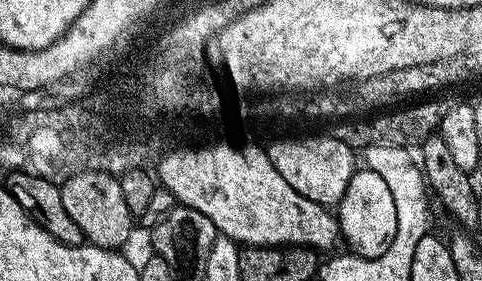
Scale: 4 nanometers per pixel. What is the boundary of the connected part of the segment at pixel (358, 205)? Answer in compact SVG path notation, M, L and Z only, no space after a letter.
M362 166L354 171L348 182L348 190L344 190L342 199L336 205L338 231L341 239L351 253L364 258L376 258L392 246L392 238L396 238L396 202L392 202L392 194L388 190L388 182L380 178L371 168Z

